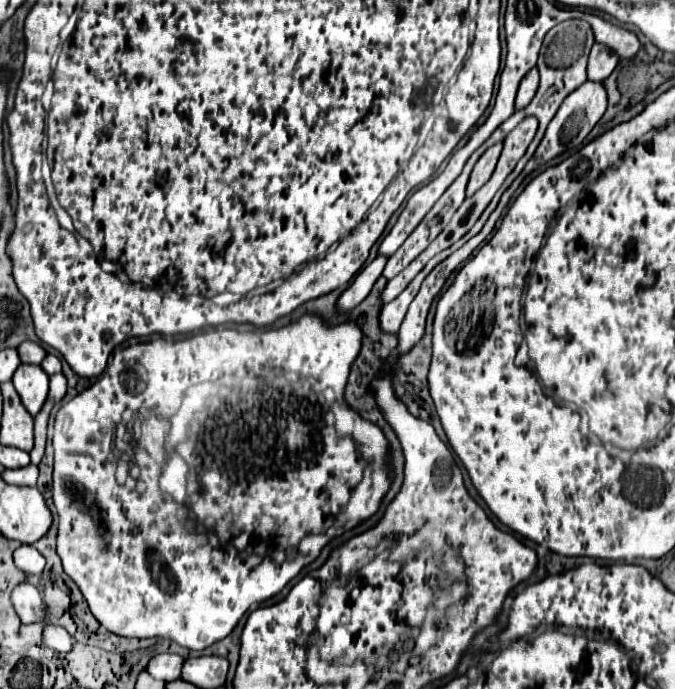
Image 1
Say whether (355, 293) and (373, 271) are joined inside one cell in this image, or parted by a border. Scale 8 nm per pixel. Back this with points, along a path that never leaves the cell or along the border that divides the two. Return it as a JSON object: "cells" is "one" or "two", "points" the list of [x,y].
{"cells":"one","points":[[364,283]]}

